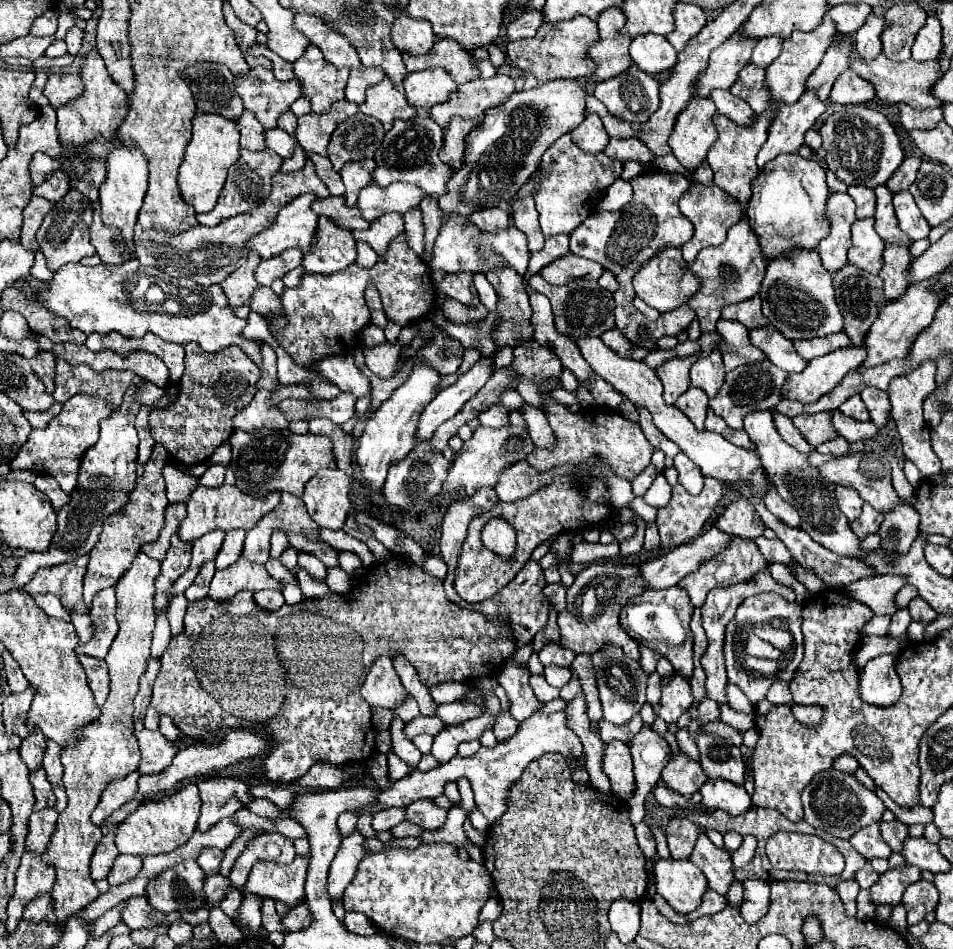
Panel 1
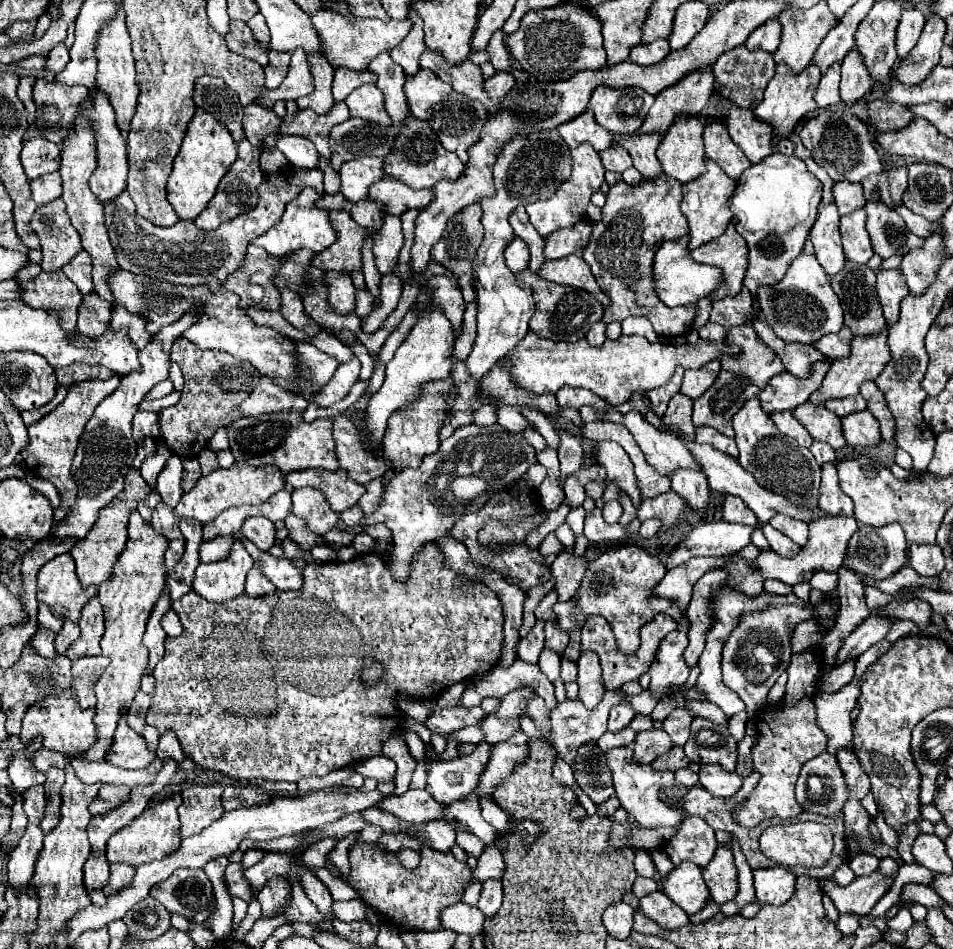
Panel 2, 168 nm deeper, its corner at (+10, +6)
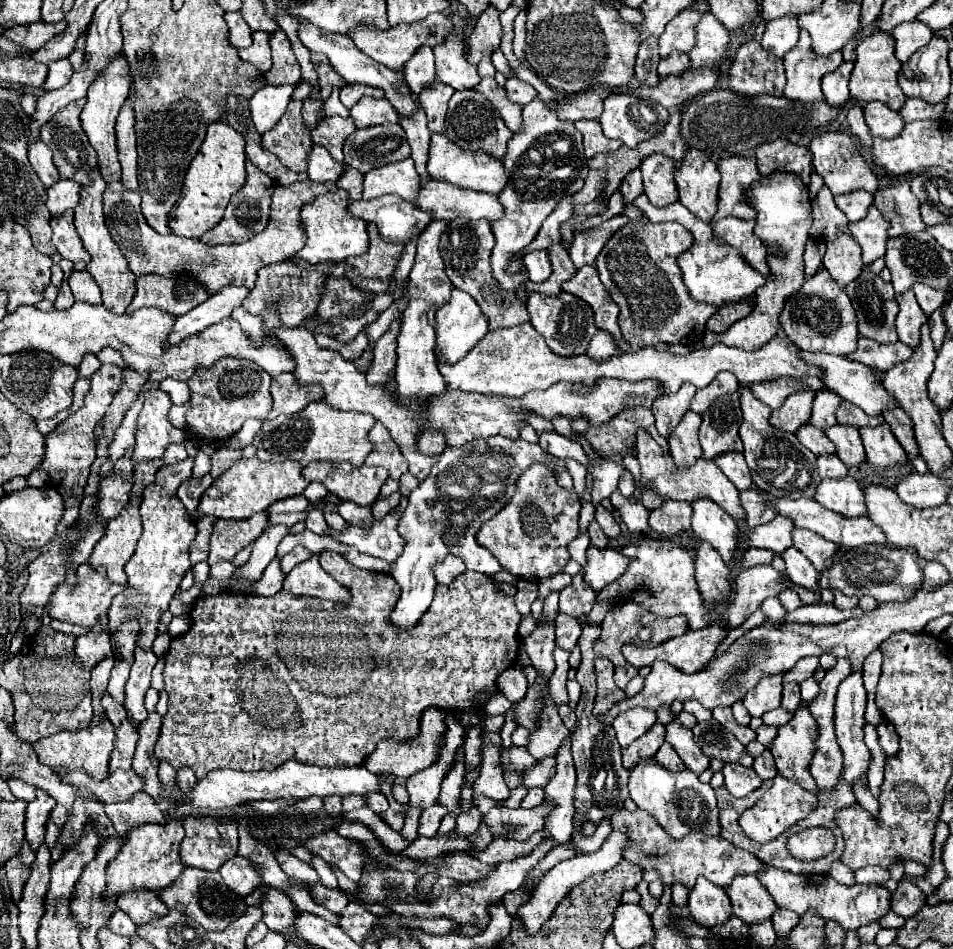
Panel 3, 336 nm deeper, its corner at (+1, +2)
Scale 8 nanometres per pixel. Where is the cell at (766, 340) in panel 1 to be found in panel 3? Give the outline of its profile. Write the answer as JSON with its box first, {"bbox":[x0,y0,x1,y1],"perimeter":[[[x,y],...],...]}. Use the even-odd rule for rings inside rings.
{"bbox":[802,352,896,414],"perimeter":[[[802,352],[802,360],[806,360],[806,364],[820,368],[820,380],[824,382],[824,388],[840,394],[844,400],[858,404],[864,412],[868,414],[880,414],[886,406],[894,406],[896,402],[890,398],[890,394],[884,390],[884,386],[880,384],[878,376],[874,376],[874,372],[854,360],[848,360],[846,356],[834,356],[834,354],[822,354],[822,352]]]}

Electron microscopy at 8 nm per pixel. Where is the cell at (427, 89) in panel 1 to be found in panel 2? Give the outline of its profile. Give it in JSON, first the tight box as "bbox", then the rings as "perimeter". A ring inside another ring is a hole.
{"bbox":[405,70,453,120],"perimeter":[[[421,70],[417,76],[409,76],[405,82],[405,94],[409,100],[409,108],[415,118],[429,120],[433,104],[441,102],[445,94],[449,94],[453,88],[439,80],[431,70]]]}

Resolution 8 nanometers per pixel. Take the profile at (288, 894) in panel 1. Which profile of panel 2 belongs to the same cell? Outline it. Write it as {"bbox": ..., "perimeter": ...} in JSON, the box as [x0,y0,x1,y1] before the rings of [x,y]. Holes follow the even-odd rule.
{"bbox":[259,878,291,914],"perimeter":[[[285,878],[269,880],[259,892],[259,902],[265,914],[279,914],[291,900],[291,884]]]}

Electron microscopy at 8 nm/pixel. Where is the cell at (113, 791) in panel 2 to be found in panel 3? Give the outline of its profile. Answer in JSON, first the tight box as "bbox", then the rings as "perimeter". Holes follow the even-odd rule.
{"bbox":[104,792,166,834],"perimeter":[[[138,792],[126,802],[104,804],[104,808],[118,834],[126,834],[128,830],[146,822],[160,824],[166,820],[164,814],[158,808],[154,808],[154,800],[146,792]]]}

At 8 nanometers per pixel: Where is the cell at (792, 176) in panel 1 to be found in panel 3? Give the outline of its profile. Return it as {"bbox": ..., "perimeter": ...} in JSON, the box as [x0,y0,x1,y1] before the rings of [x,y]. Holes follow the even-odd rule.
{"bbox":[704,172,812,350],"perimeter":[[[772,172],[770,176],[760,176],[748,190],[748,204],[756,210],[756,226],[754,234],[768,248],[768,268],[770,280],[758,288],[756,306],[750,316],[732,324],[724,334],[704,334],[704,344],[712,346],[716,342],[724,342],[726,346],[736,346],[744,350],[756,350],[766,344],[770,338],[778,334],[778,314],[784,306],[784,300],[796,292],[804,284],[804,246],[808,240],[808,230],[812,226],[812,198],[810,188],[802,184],[800,176],[792,172]]]}

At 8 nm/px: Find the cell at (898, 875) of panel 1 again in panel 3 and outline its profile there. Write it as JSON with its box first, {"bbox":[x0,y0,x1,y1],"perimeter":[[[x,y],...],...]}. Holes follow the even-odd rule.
{"bbox":[756,866,890,930],"perimeter":[[[764,866],[762,872],[756,876],[768,894],[774,898],[774,902],[780,908],[788,908],[796,914],[804,914],[806,910],[814,908],[822,918],[836,920],[844,930],[858,930],[864,924],[870,924],[872,920],[882,918],[886,912],[890,912],[890,890],[876,884],[854,884],[844,886],[836,882],[830,876],[804,876],[804,874],[790,874],[782,868]]]}

